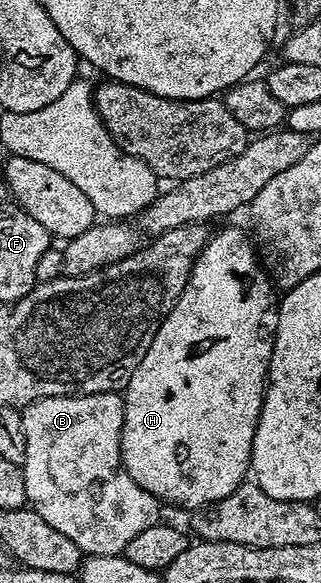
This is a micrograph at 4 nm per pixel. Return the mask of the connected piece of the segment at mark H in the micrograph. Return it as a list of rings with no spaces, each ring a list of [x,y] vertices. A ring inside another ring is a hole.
[[[223,228],[219,233],[208,239],[203,252],[195,259],[195,265],[191,271],[189,282],[177,298],[173,310],[159,323],[159,329],[153,334],[153,342],[149,342],[149,350],[145,350],[145,358],[137,362],[137,370],[133,370],[133,378],[129,378],[126,388],[121,395],[123,397],[123,429],[121,430],[121,458],[129,478],[141,486],[141,490],[149,490],[164,505],[176,504],[179,508],[191,508],[190,510],[202,510],[208,504],[215,504],[221,498],[233,494],[239,485],[244,483],[251,466],[251,451],[253,450],[253,438],[257,430],[259,415],[263,409],[263,393],[267,386],[267,371],[273,354],[273,342],[277,334],[277,322],[279,321],[279,305],[277,292],[273,287],[266,271],[261,267],[257,259],[257,248],[252,237],[247,236],[239,228]]]

